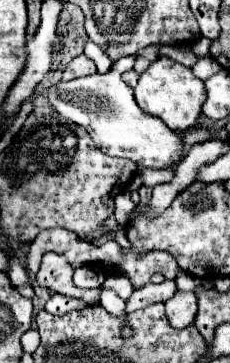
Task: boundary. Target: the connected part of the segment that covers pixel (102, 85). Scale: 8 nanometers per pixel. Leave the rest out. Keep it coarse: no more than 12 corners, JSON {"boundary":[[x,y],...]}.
{"boundary":[[121,77],[59,81],[47,101],[103,153],[159,169],[183,141],[141,111]]}

